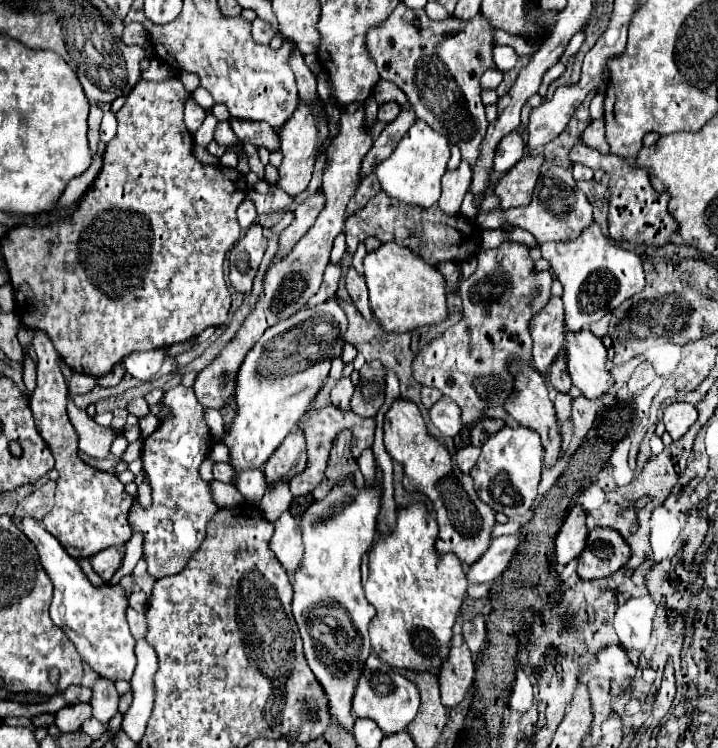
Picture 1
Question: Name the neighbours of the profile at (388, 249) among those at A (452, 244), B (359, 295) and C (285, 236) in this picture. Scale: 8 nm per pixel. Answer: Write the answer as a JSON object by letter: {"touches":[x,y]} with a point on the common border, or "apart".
{"A":{"touches":[411,250]},"B":{"touches":[368,299]},"C":"apart"}

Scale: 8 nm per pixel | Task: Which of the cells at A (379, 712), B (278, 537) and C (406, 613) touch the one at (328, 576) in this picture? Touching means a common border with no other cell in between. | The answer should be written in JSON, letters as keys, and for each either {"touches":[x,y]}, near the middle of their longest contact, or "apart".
{"A":{"touches":[356,686]},"B":{"touches":[302,546]},"C":{"touches":[372,619]}}

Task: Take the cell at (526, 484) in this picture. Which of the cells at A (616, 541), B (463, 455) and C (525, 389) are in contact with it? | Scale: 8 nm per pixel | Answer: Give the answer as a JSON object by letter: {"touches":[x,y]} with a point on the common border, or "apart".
{"A":"apart","B":{"touches":[476,461]},"C":{"touches":[539,437]}}

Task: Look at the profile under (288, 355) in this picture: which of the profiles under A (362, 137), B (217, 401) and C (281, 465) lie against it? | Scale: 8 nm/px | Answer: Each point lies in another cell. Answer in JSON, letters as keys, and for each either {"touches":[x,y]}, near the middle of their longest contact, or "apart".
{"A":{"touches":[292,315]},"B":{"touches":[244,360]},"C":{"touches":[278,446]}}

